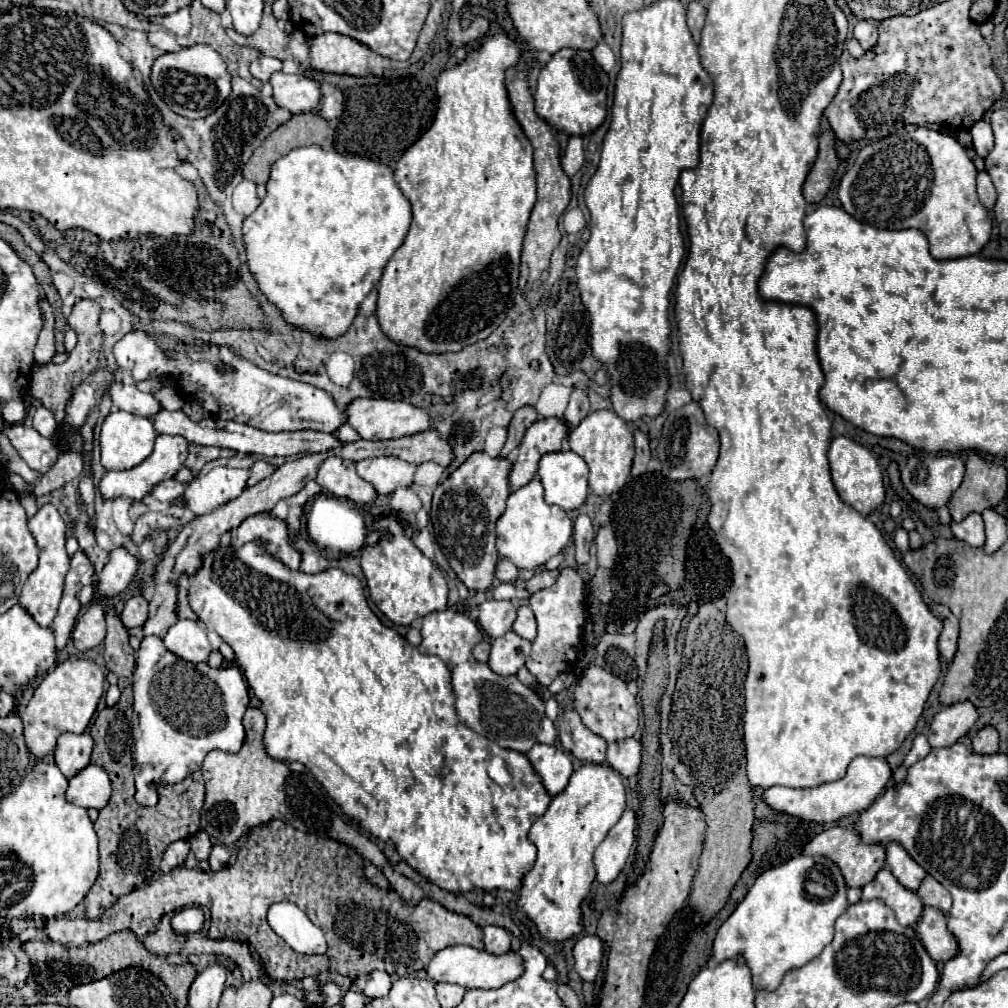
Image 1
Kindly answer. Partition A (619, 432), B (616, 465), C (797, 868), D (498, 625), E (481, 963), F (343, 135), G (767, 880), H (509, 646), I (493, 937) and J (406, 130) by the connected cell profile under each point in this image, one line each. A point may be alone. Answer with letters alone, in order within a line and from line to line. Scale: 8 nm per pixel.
A B
C G
D
E
F J
H
I

